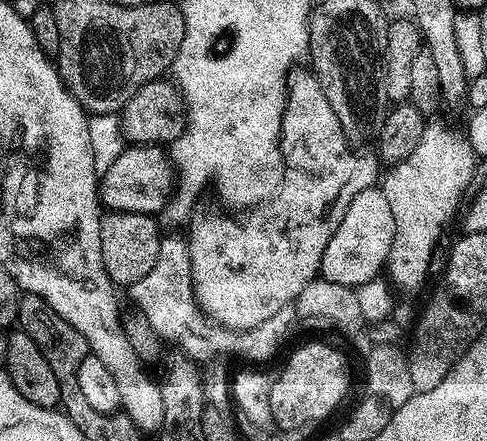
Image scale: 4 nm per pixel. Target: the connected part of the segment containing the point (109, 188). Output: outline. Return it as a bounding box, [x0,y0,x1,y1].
[97,145,173,215]

